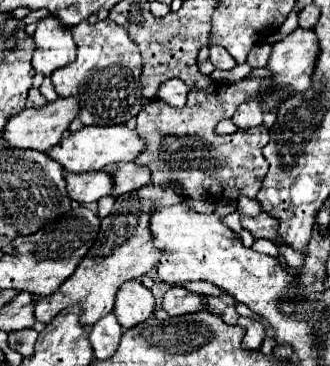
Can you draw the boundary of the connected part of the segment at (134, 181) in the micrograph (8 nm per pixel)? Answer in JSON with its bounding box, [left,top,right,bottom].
[104,163,152,197]

